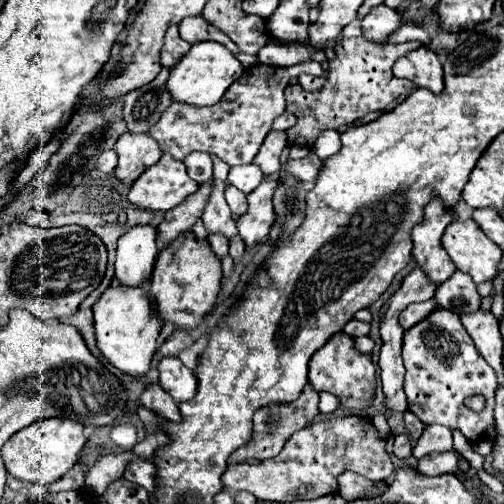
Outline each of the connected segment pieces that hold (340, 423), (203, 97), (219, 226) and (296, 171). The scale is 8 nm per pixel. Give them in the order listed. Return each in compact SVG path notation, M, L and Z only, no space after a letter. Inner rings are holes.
M333 417L329 421L315 421L311 425L307 425L305 429L293 433L289 437L289 441L285 443L283 451L267 461L261 461L259 465L231 465L225 475L223 475L223 483L225 489L235 493L235 491L251 491L257 499L263 501L281 501L281 503L291 503L291 501L299 501L299 499L317 499L323 495L331 495L337 493L337 477L343 471L355 471L371 481L387 481L389 475L393 473L393 459L385 449L387 441L381 441L377 437L377 429L361 417Z
M207 41L207 43L197 43L193 45L185 57L171 69L165 89L171 95L171 101L177 103L187 103L187 105L197 105L197 107L207 107L215 105L221 101L223 93L229 89L229 85L243 73L241 63L235 59L231 51L227 51L223 45Z
M213 179L211 195L203 209L203 223L209 233L223 233L225 237L233 237L237 233L237 227L235 227L235 221L227 207L227 201L223 197L225 187L227 187L225 181Z
M309 153L303 159L289 159L285 165L285 171L295 177L297 181L305 181L305 183L313 183L317 179L321 167L321 159L315 153Z

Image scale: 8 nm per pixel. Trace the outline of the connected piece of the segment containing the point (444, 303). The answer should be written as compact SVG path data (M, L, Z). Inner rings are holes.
M455 271L441 287L435 291L435 299L439 305L451 313L465 315L481 309L481 295L473 279L461 271Z

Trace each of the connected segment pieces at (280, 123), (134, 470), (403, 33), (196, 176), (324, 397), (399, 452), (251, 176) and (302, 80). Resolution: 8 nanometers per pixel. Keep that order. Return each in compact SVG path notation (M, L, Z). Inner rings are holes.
M285 111L285 113L273 123L273 129L275 129L275 131L287 131L289 127L295 125L295 121L297 121L297 119L293 119L293 113Z
M133 459L133 461L129 461L129 465L123 473L123 479L141 485L147 491L153 491L155 489L155 465L151 461Z
M407 25L402 26L399 31L390 35L387 44L403 43L410 40L418 40L423 45L429 45L431 38L423 29Z
M189 153L183 159L185 167L187 167L187 175L197 181L199 185L209 181L213 175L213 163L211 163L211 155L207 153Z
M321 393L319 395L319 413L321 415L331 415L331 413L335 413L337 411L337 399L333 397L333 395L329 395L329 393Z
M397 435L393 441L393 455L399 459L409 459L411 457L411 439L409 435Z
M253 163L251 165L241 165L241 167L231 167L229 169L229 183L233 187L237 187L239 191L243 191L245 195L251 193L261 181L263 181L263 173Z
M299 75L297 83L305 89L305 91L317 91L323 87L325 77L313 77L313 75Z

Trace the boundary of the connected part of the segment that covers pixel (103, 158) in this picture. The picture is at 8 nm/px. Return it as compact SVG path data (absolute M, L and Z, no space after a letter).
M105 151L99 155L97 159L97 169L103 173L113 173L113 169L117 167L117 153L115 151Z

